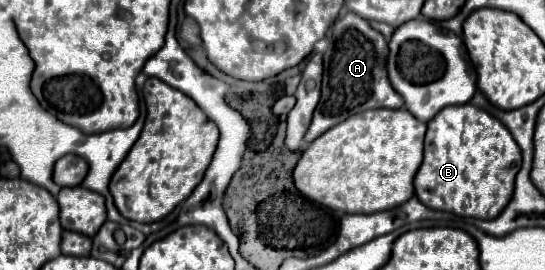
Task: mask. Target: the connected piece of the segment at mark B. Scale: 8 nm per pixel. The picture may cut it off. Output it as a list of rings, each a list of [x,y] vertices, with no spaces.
[[[450,106],[428,122],[424,162],[414,178],[418,200],[434,210],[492,220],[510,202],[522,154],[508,128],[478,106]]]

